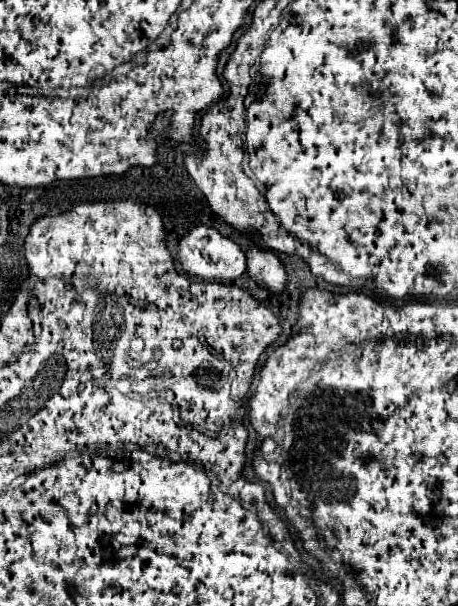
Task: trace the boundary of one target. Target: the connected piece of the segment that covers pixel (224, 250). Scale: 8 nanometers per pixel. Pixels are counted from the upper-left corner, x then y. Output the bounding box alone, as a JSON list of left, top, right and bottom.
[177,226,245,280]

